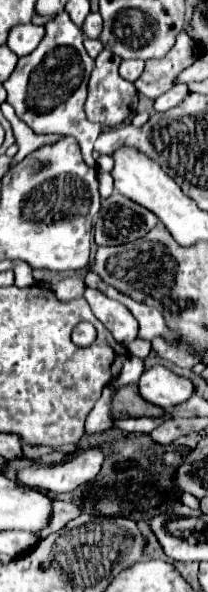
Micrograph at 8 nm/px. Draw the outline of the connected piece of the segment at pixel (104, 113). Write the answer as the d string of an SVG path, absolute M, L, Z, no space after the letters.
M101 51L95 59L95 69L89 79L89 95L85 101L85 115L93 123L99 123L105 127L115 127L115 125L123 123L137 109L137 89L133 83L125 81L119 75L119 63L121 63L119 55L113 55L111 51Z

